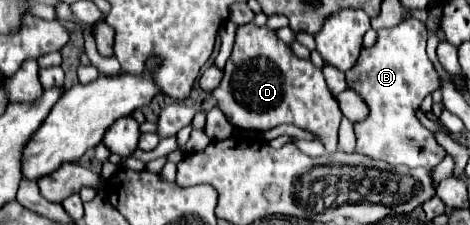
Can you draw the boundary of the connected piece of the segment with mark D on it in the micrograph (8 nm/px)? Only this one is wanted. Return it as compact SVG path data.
M253 22L237 28L235 48L225 64L223 82L201 106L203 112L211 108L221 108L235 128L265 132L279 124L293 124L323 142L327 154L337 150L337 130L343 114L325 84L323 72L309 58L297 58L273 30L259 28Z

